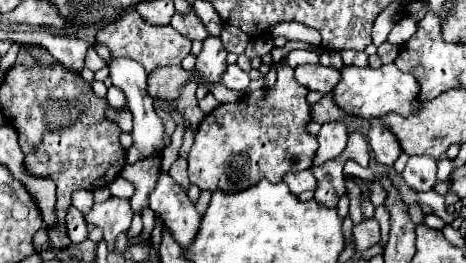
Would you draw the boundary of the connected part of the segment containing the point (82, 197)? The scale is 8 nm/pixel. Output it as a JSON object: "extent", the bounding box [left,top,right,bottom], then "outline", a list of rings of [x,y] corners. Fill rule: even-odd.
{"extent":[71,190,94,214],"outline":[[[78,190],[74,192],[71,198],[71,204],[77,210],[81,210],[83,214],[87,214],[94,204],[92,191]]]}

